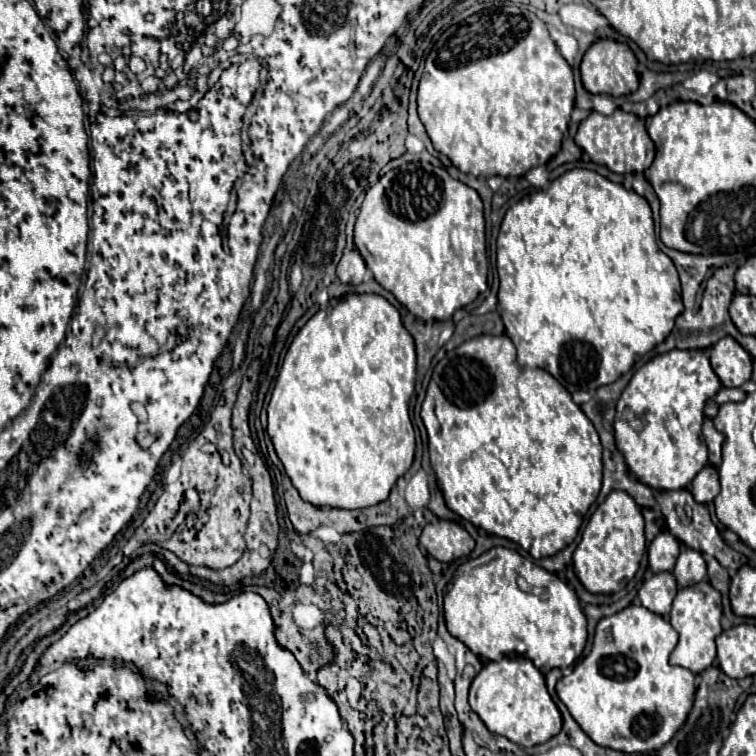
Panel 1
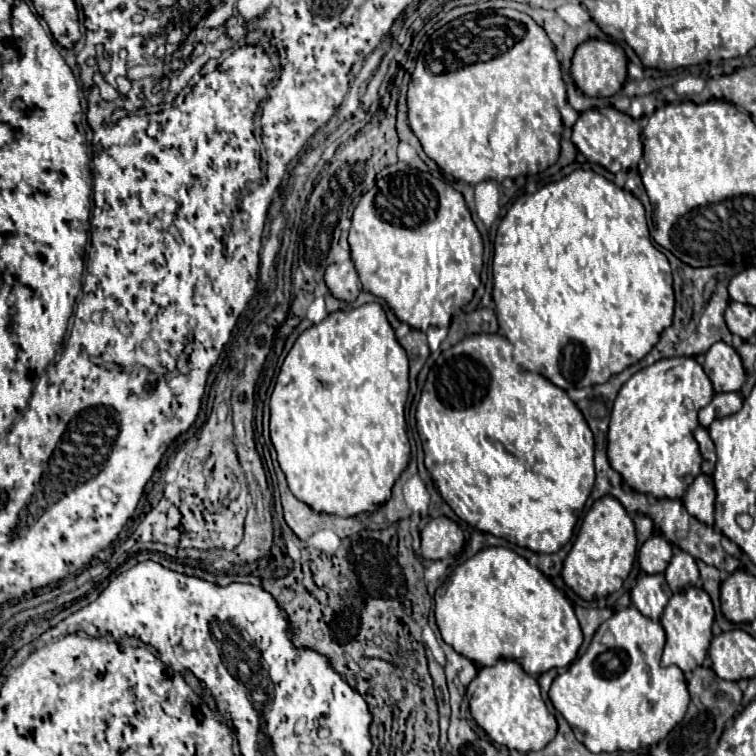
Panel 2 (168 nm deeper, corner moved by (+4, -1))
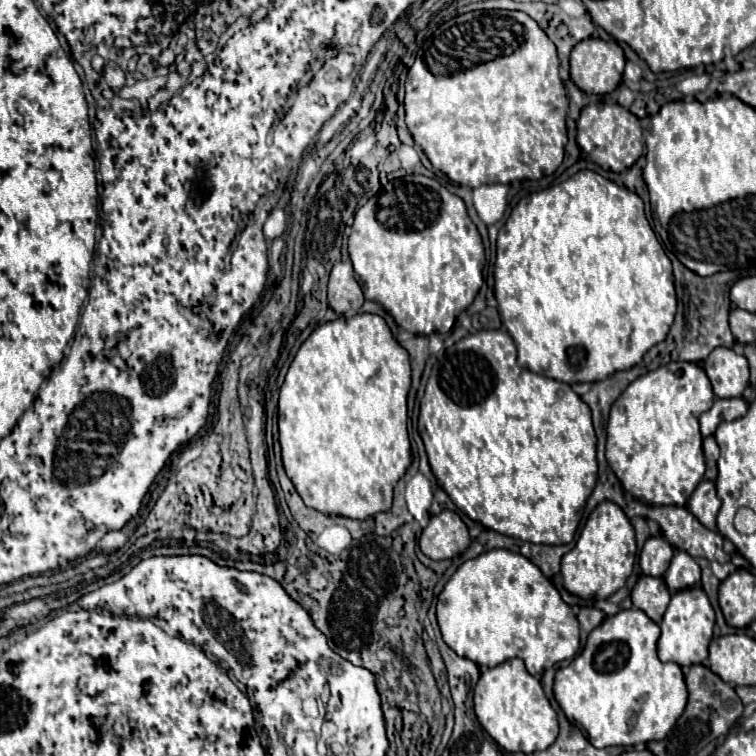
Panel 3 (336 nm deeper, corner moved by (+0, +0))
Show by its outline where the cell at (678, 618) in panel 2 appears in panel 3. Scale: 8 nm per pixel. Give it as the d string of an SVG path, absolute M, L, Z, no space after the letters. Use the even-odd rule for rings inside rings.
M700 586L680 590L672 596L670 606L660 622L662 636L658 640L658 658L662 662L676 662L682 668L690 668L694 664L702 664L708 658L708 644L714 632L714 610Z

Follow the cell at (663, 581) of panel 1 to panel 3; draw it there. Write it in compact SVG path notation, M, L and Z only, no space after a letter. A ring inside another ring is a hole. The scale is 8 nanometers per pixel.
M640 576L632 590L632 602L636 608L646 612L648 618L652 618L656 624L662 622L662 616L670 602L670 592L664 582L664 578L654 576Z

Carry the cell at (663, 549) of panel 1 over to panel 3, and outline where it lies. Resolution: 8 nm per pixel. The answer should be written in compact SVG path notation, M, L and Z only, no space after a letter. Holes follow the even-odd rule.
M648 538L642 552L640 552L640 568L648 576L662 576L670 560L674 556L674 548L664 538Z

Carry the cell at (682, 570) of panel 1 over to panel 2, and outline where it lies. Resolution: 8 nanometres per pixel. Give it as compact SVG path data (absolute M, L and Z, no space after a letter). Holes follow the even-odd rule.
M684 551L674 553L674 557L670 559L668 569L666 569L664 575L666 575L668 587L672 589L672 593L676 593L676 591L680 591L684 587L696 585L698 579L700 579L700 573L698 573L694 557L684 553Z

